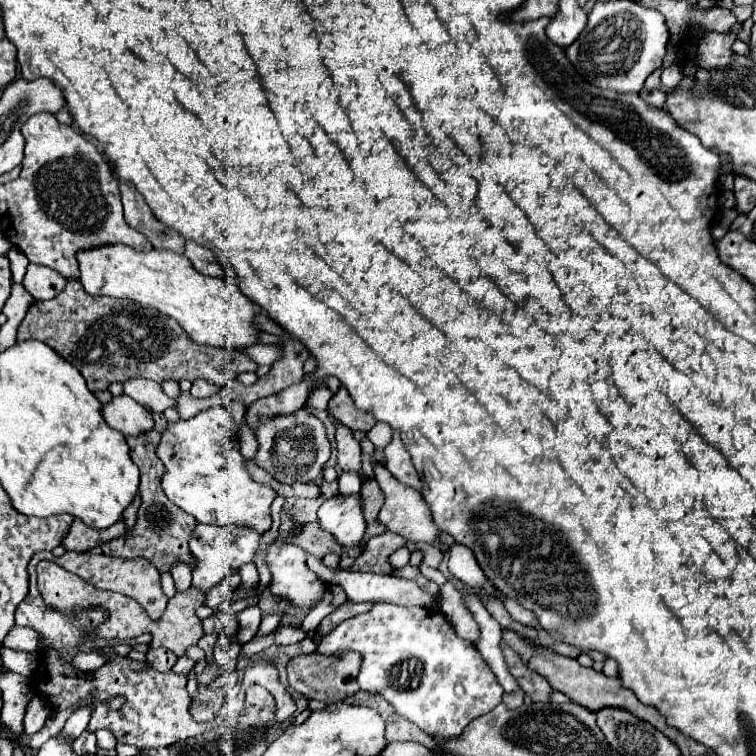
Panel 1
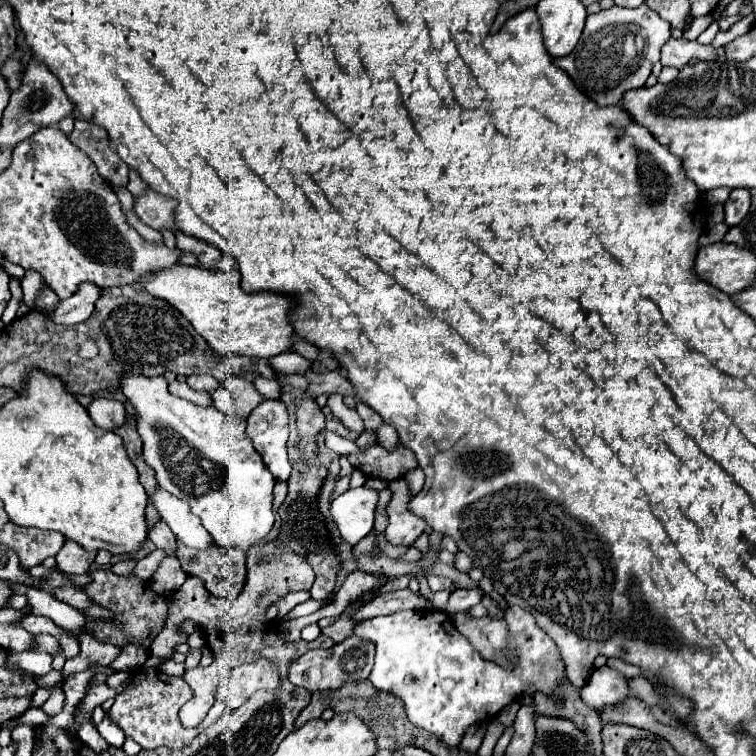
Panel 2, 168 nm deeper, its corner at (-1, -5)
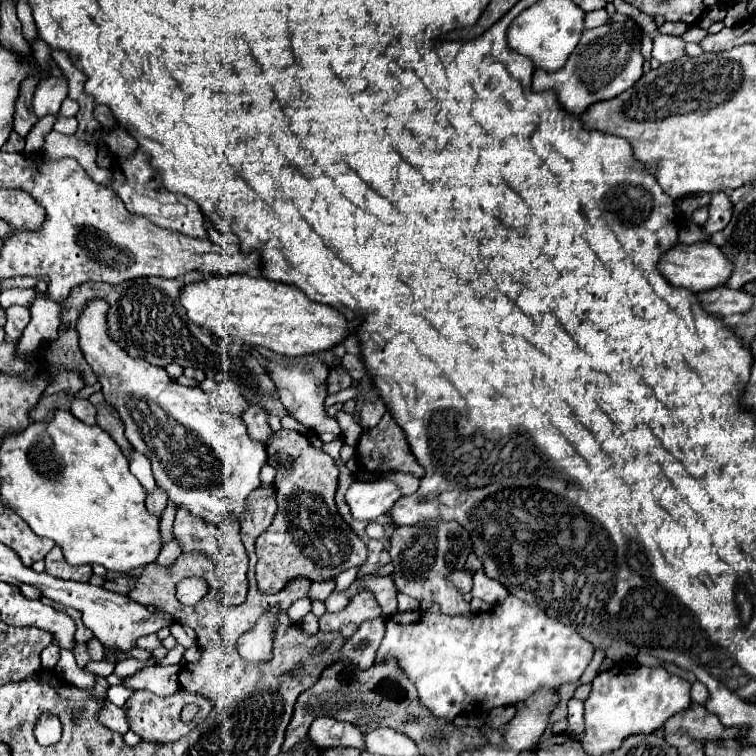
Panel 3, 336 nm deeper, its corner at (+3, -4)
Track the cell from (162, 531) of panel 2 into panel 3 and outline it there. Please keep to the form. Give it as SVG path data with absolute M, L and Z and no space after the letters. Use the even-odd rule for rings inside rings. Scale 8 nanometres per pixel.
M157 485L157 489L147 495L145 503L147 503L147 509L149 509L153 515L161 517L161 511L163 511L165 505L167 505L167 493L165 493L165 489L161 489L161 487Z

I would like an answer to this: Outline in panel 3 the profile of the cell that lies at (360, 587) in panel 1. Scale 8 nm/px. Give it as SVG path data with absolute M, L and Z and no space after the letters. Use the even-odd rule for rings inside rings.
M477 571L473 575L473 597L479 597L491 605L499 605L509 593L507 589L503 589L503 585L499 581L491 581L483 571Z

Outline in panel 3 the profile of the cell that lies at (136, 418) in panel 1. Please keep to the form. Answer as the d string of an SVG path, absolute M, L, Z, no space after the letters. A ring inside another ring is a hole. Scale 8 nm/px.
M73 399L71 413L87 425L95 425L95 407L87 399Z

